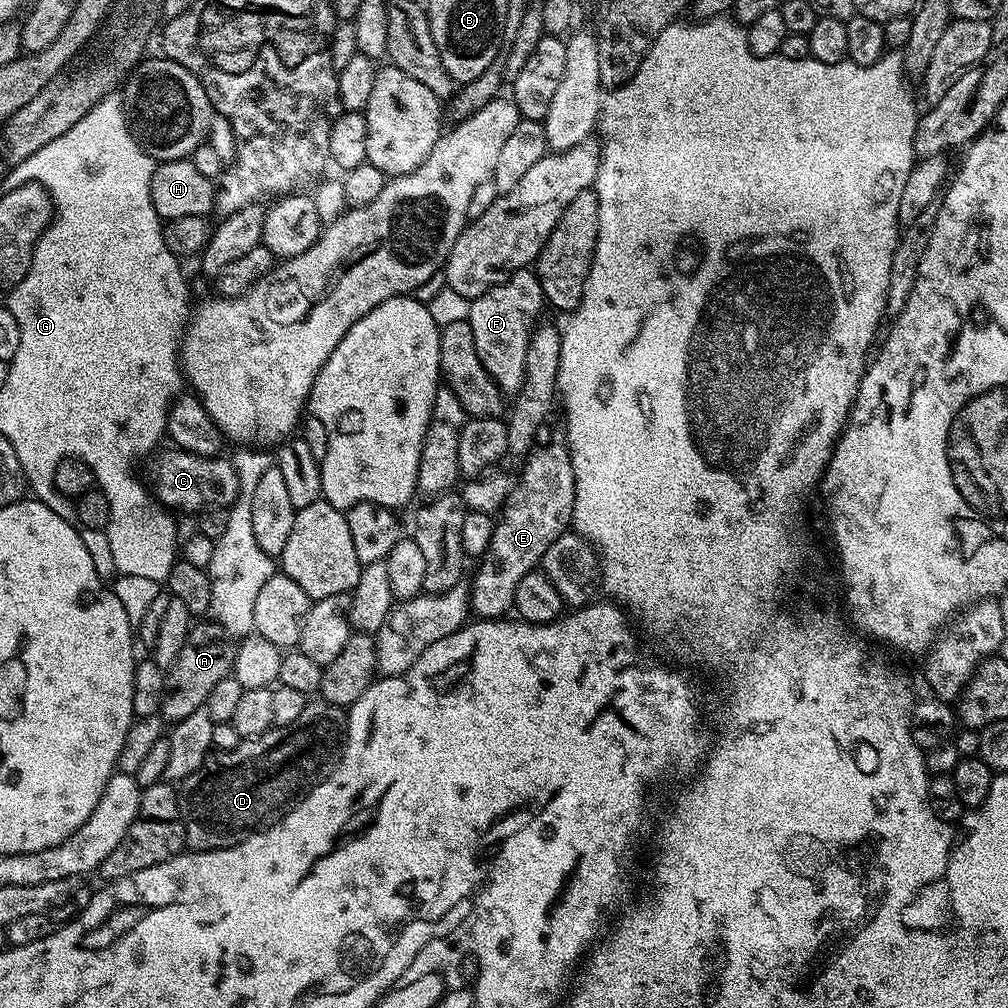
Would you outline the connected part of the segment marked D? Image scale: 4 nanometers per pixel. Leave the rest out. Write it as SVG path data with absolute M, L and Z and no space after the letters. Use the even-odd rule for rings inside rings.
M323 702L309 703L306 710L290 726L273 726L266 734L241 740L234 750L213 750L184 780L179 781L180 820L184 823L184 843L189 849L205 852L229 848L256 832L263 832L280 821L287 812L304 799L314 786L330 775L340 753L344 751L348 718L345 709Z

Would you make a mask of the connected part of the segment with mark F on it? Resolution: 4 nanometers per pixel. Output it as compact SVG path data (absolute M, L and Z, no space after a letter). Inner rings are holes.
M519 268L506 282L486 290L471 301L467 318L470 330L474 330L474 350L482 358L482 366L494 378L500 391L515 394L522 390L525 378L526 350L530 346L531 334L538 318L536 315L546 308L544 291L535 271Z

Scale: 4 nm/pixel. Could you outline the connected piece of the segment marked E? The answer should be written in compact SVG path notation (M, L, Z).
M533 450L523 461L524 469L520 472L520 481L519 478L515 481L513 490L506 498L503 509L499 513L494 538L483 556L479 557L480 566L473 574L472 580L470 576L468 602L471 611L479 619L494 620L503 617L507 613L504 611L512 608L514 590L518 590L518 582L522 582L522 578L526 578L526 574L537 571L546 550L553 546L559 536L569 531L574 514L574 494L576 493L574 466L570 462L570 454L567 450L548 451L552 450Z

